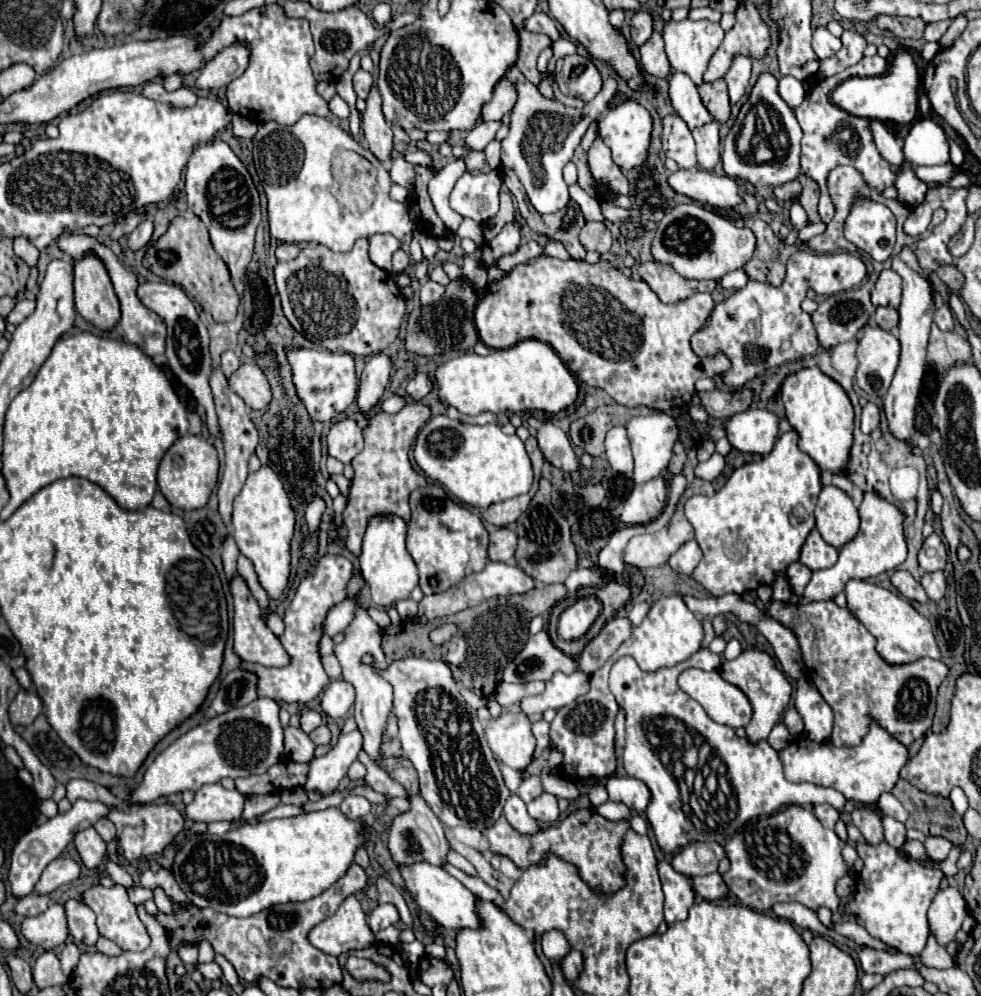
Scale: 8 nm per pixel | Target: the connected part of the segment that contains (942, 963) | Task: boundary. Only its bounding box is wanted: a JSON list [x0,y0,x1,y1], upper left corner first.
[917,932,953,968]

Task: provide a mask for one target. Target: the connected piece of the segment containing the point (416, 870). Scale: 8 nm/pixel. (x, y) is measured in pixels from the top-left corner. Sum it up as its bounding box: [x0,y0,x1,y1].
[401,862,481,930]

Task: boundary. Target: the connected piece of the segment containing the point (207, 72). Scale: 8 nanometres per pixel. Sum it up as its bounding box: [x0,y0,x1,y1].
[195,44,249,90]

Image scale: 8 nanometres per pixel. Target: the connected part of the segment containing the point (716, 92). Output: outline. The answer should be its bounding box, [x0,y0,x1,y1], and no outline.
[699,80,731,124]

